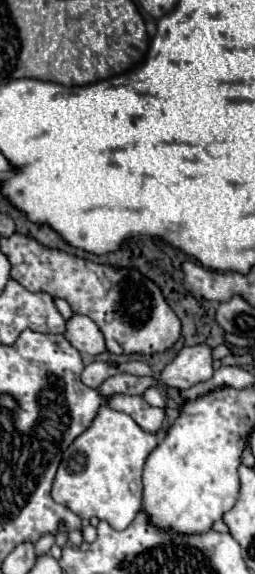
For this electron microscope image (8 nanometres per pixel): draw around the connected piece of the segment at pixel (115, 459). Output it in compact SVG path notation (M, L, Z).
M102 404L90 428L64 452L54 478L52 498L84 520L96 516L98 520L106 520L114 530L124 530L142 508L142 468L154 448L154 434L140 430L128 414Z

